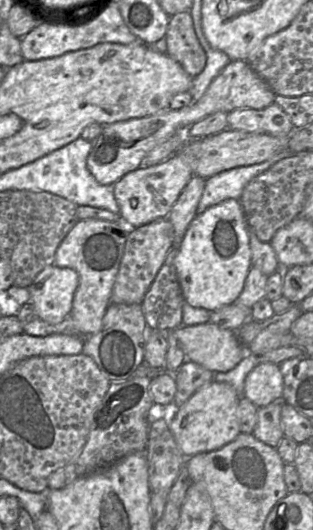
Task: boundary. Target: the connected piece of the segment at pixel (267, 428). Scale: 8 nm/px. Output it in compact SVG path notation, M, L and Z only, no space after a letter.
M282 401L258 409L258 421L252 434L261 442L276 448L284 437L281 424Z

